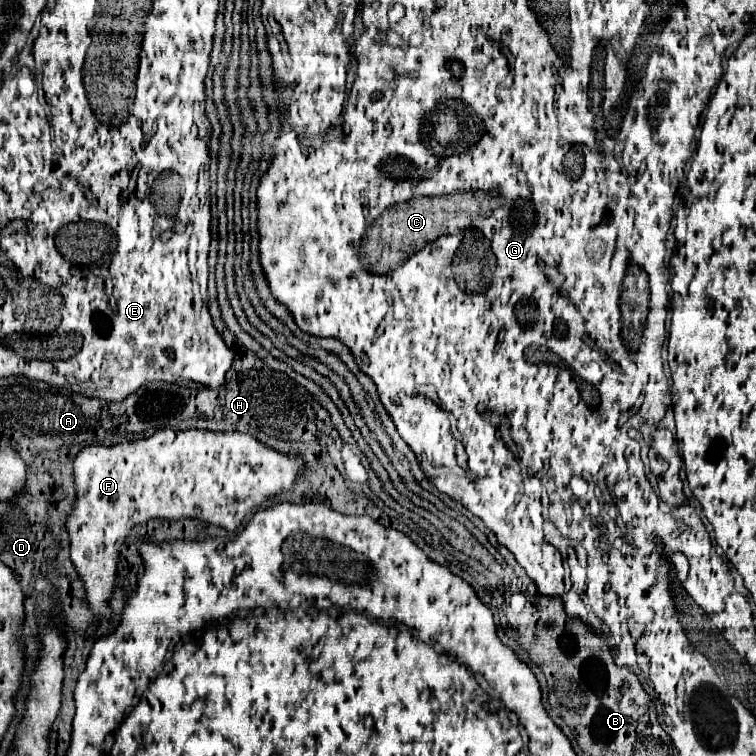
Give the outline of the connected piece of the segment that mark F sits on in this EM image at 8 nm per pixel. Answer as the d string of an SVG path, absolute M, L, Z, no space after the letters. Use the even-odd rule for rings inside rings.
M160 428L150 438L128 440L116 446L90 446L84 448L74 460L76 506L68 518L70 532L70 558L76 564L78 576L88 592L88 604L96 616L112 616L108 606L116 582L116 554L136 524L148 518L184 518L198 516L202 522L212 522L228 530L236 530L248 510L268 502L280 490L294 486L302 470L298 456L278 454L276 450L260 444L254 436L242 432L210 432L210 430L174 430Z

